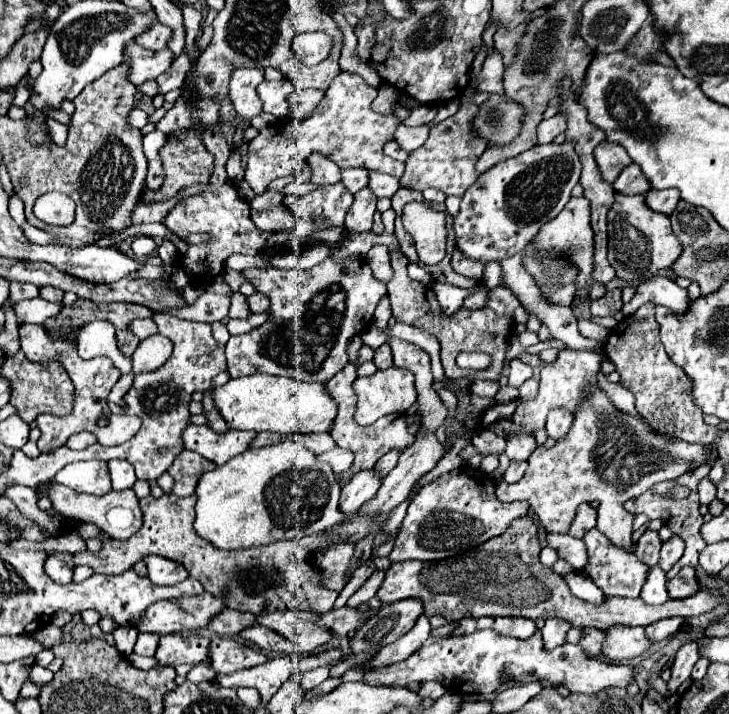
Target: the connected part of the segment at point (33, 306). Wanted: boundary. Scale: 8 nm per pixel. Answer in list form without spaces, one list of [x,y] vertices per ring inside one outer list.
[[[33,298],[33,300],[23,300],[15,304],[15,314],[17,320],[27,320],[27,324],[43,324],[47,318],[57,316],[61,312],[63,304],[51,304],[43,298]]]

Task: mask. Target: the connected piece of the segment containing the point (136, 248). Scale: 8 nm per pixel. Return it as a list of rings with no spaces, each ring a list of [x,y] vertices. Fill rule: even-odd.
[[[137,236],[137,238],[133,240],[133,252],[139,254],[139,256],[149,256],[155,248],[157,248],[157,246],[155,246],[153,238],[149,238],[149,236]]]

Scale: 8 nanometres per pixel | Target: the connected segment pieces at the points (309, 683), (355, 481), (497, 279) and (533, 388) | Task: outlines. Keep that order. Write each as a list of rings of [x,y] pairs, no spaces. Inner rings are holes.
[[[315,668],[315,670],[309,670],[309,672],[303,672],[303,690],[309,692],[311,688],[315,688],[317,684],[321,684],[323,680],[329,678],[329,670],[327,668]]]
[[[363,470],[351,476],[351,480],[341,488],[339,508],[343,514],[357,512],[363,504],[375,498],[381,484],[381,476],[375,470]]]
[[[485,262],[483,284],[487,288],[495,288],[495,286],[501,284],[501,266],[499,266],[499,262]]]
[[[529,378],[525,380],[525,384],[519,386],[519,398],[527,400],[527,398],[533,398],[537,394],[537,380],[535,378]]]

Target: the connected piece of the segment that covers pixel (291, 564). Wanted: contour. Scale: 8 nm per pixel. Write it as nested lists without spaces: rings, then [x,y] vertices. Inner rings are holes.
[[[163,494],[161,498],[153,498],[153,496],[139,498],[139,508],[143,512],[143,526],[135,536],[127,540],[103,538],[99,528],[95,528],[93,524],[77,524],[77,526],[65,524],[65,530],[75,528],[83,540],[97,538],[103,542],[103,548],[99,552],[83,550],[75,553],[73,562],[77,566],[87,564],[97,574],[123,574],[145,556],[157,554],[181,562],[187,568],[189,576],[199,580],[203,588],[211,594],[219,594],[221,590],[227,588],[229,590],[227,606],[233,610],[251,612],[251,614],[277,612],[277,610],[309,610],[323,614],[333,608],[339,594],[323,588],[319,580],[315,580],[315,572],[311,572],[311,564],[307,564],[307,556],[311,556],[311,552],[315,552],[315,548],[323,544],[323,534],[281,540],[239,552],[223,552],[211,548],[207,540],[195,534],[193,530],[195,502],[197,502],[195,494],[187,498],[179,498],[173,494]]]

